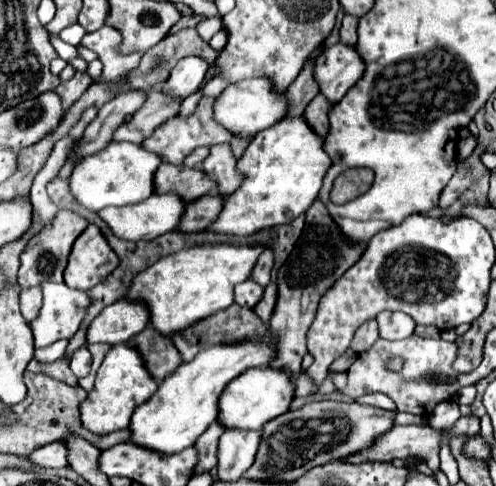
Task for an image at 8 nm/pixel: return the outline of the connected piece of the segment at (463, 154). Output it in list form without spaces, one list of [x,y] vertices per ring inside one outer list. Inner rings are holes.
[[[469,136],[469,138],[459,140],[459,144],[457,144],[457,156],[459,156],[459,160],[469,158],[473,154],[473,150],[477,148],[477,144],[479,144],[477,136]]]

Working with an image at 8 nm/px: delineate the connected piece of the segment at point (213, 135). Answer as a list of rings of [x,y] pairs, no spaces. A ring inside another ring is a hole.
[[[203,96],[191,116],[175,116],[175,118],[165,120],[161,126],[157,126],[155,132],[143,140],[143,148],[159,154],[165,162],[181,164],[183,158],[199,146],[215,146],[215,144],[231,142],[233,134],[229,130],[225,130],[223,126],[219,126],[219,122],[213,120],[213,104],[215,104],[215,98]]]

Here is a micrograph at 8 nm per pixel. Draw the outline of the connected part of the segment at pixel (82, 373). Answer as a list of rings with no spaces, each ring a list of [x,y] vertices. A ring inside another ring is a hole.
[[[79,348],[70,359],[70,368],[78,379],[86,377],[91,371],[92,356],[87,348]]]

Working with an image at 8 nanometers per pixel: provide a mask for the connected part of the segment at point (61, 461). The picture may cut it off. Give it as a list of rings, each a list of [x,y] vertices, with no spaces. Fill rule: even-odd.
[[[53,442],[43,448],[37,448],[33,454],[27,456],[37,466],[49,466],[49,468],[65,468],[69,466],[67,460],[67,446],[63,442]]]

